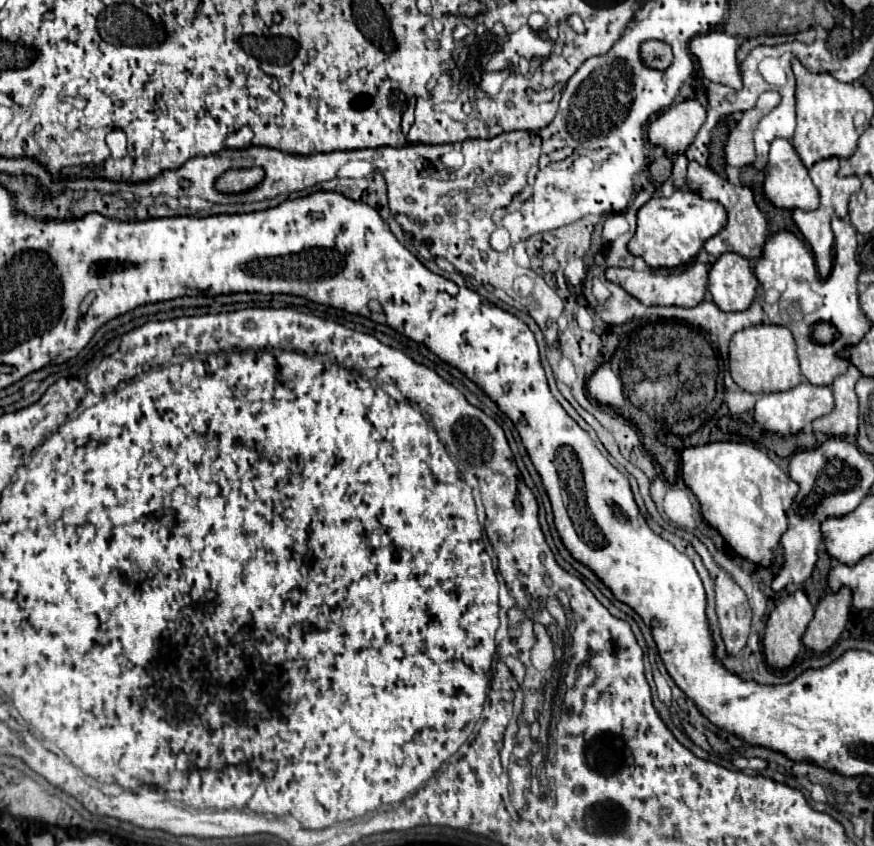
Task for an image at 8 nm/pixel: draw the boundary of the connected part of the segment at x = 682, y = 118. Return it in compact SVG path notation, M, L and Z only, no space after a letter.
M686 99L660 113L648 125L648 139L654 147L664 147L668 155L684 153L696 139L704 119L704 107L696 99Z

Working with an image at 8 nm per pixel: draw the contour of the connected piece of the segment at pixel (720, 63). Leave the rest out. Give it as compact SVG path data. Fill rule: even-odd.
M712 31L708 35L700 35L692 39L690 51L700 65L704 79L732 87L732 89L742 89L742 79L740 79L738 63L736 63L734 37L722 31Z

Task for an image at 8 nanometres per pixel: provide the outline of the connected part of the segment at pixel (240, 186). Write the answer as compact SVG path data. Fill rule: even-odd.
M256 167L256 169L228 169L228 173L224 173L216 179L216 191L244 193L244 191L260 185L260 181L264 181L264 171L260 167Z

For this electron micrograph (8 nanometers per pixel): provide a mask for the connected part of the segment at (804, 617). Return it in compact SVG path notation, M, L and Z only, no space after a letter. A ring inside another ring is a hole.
M794 591L776 605L766 621L766 633L762 639L764 657L770 667L786 669L792 665L812 615L814 607L810 605L804 591Z

